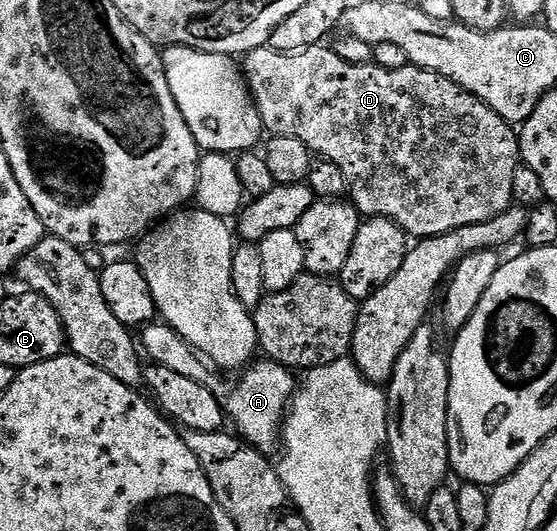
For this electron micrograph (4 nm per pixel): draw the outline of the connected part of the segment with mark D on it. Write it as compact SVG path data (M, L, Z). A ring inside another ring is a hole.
M266 46L245 53L243 75L249 91L253 94L262 129L269 136L299 138L299 142L303 142L303 146L307 146L314 157L335 162L335 166L343 170L343 178L347 178L348 199L356 206L362 217L378 216L390 220L403 229L406 237L424 238L446 236L451 230L459 230L463 226L475 226L475 222L487 222L496 216L504 217L505 211L511 206L514 207L515 170L517 165L522 163L521 141L514 125L508 124L502 116L495 114L495 110L491 110L479 98L475 98L470 92L439 74L428 72L426 68L412 66L387 70L375 63L352 64L341 58L329 46L305 48L302 52L277 52L274 48Z

